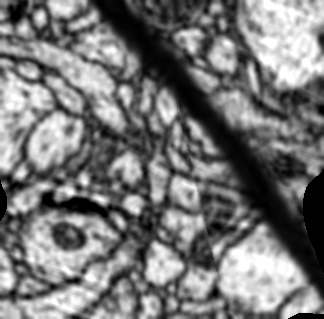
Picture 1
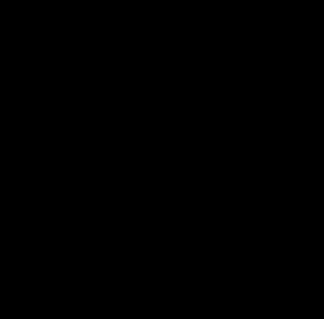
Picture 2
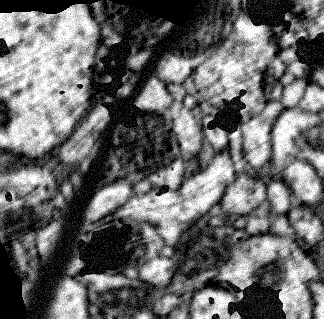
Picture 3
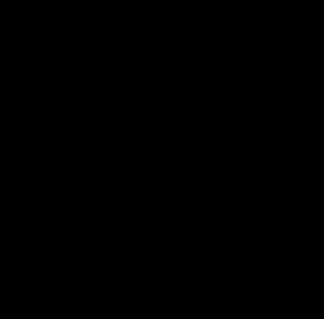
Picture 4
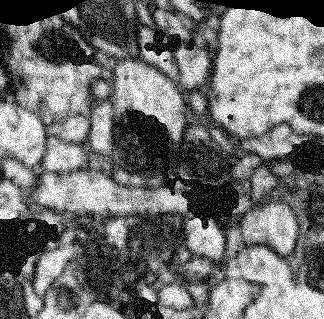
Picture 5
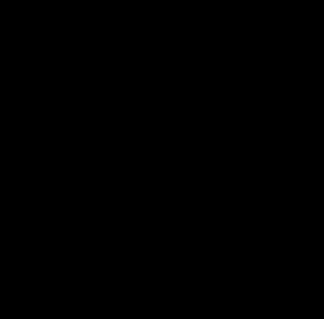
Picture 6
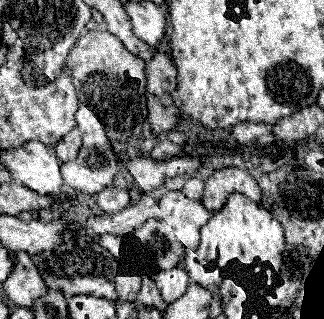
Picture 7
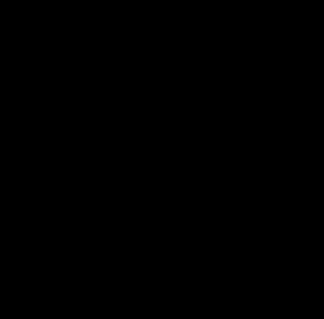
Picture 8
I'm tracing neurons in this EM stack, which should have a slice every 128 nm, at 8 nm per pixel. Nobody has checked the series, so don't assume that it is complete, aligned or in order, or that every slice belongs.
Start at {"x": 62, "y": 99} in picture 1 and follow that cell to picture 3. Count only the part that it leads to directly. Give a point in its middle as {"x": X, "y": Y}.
{"x": 256, "y": 134}

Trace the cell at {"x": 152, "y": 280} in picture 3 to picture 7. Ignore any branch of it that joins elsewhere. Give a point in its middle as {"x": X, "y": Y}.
{"x": 174, "y": 284}

